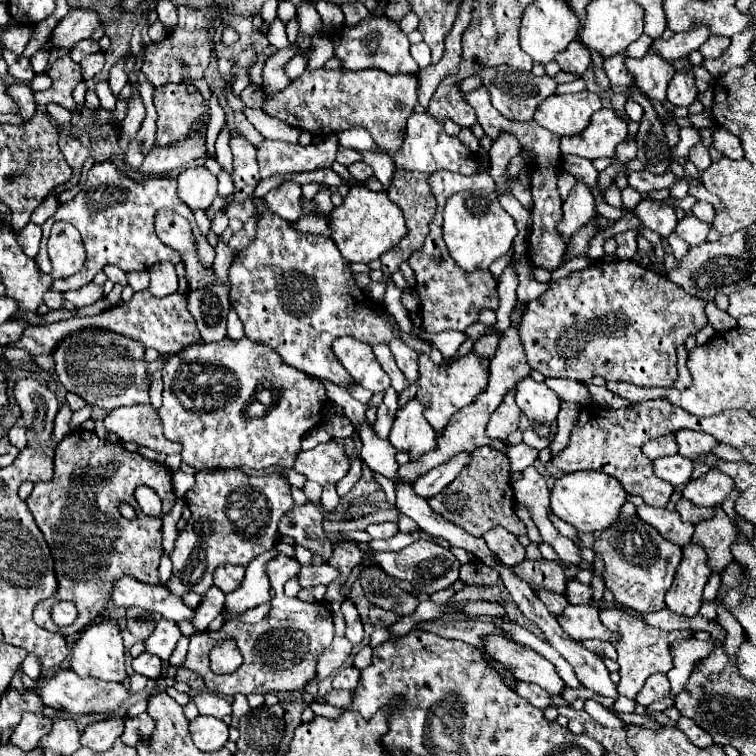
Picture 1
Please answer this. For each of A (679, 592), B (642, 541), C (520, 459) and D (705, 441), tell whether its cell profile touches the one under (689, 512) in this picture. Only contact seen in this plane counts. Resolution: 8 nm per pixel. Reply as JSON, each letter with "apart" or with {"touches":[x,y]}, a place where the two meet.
{"A":"apart","B":"apart","C":"apart","D":"apart"}

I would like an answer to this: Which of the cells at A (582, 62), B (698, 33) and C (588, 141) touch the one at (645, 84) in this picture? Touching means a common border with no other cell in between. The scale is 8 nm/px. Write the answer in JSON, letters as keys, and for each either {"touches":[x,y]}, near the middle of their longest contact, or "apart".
{"A":"apart","B":{"touches":[660,54]},"C":"apart"}

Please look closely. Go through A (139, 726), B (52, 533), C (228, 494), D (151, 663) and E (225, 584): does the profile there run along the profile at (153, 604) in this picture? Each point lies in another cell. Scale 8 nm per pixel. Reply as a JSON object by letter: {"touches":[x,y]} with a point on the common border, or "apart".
{"A":"apart","B":{"touches":[133,578]},"C":{"touches":[172,592]},"D":"apart","E":"apart"}

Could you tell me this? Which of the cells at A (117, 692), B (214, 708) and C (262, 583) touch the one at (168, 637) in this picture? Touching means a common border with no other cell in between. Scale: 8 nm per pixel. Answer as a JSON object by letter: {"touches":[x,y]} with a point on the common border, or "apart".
{"A":"apart","B":"apart","C":"apart"}

